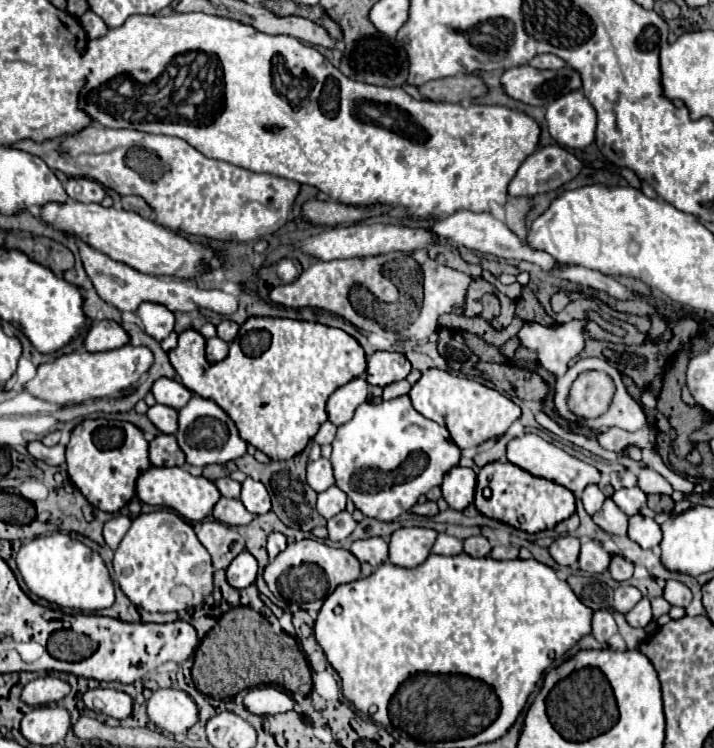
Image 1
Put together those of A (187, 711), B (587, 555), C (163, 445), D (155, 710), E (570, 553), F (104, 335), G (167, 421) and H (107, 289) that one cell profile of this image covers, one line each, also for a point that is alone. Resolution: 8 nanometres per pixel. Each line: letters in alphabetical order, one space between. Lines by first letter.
A D
B
C
E
F
G
H

